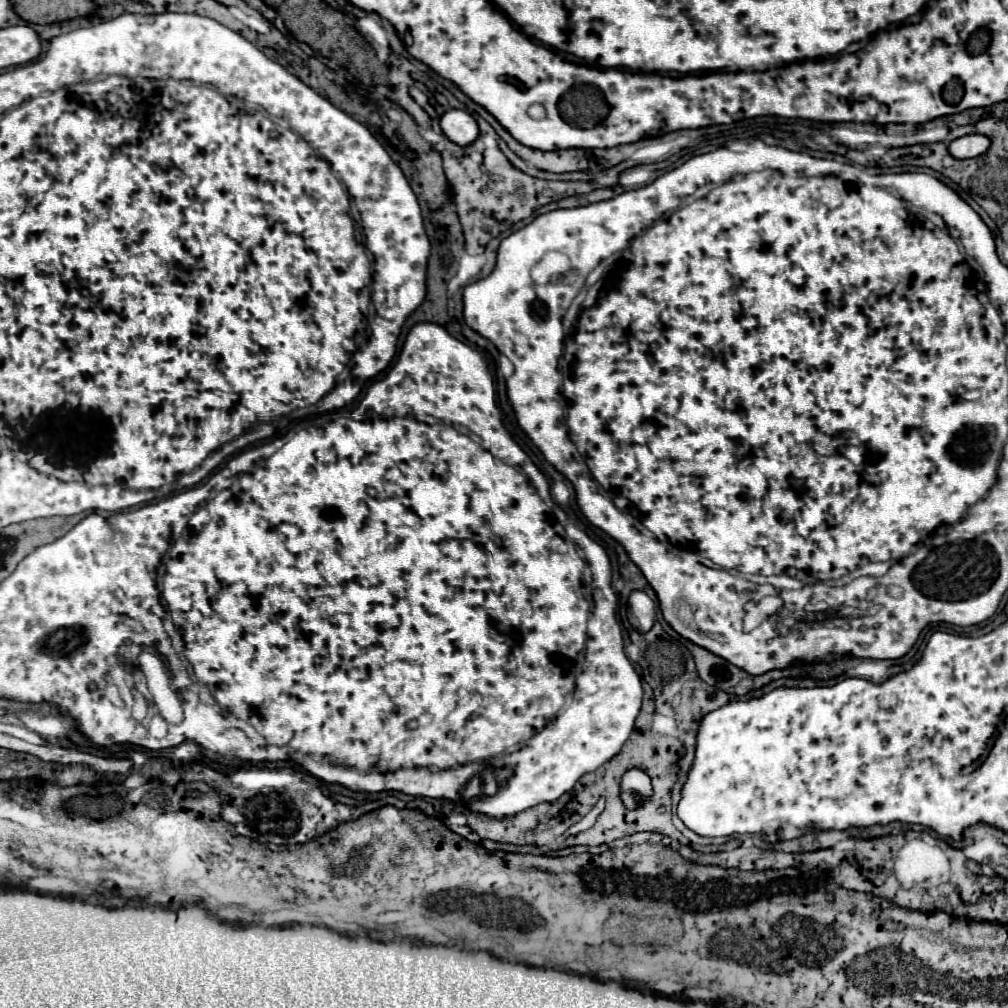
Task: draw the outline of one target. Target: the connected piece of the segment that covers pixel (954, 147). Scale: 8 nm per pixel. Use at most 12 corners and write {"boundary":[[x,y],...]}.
{"boundary":[[964,135],[950,143],[954,159],[972,159],[990,147],[984,135]]}

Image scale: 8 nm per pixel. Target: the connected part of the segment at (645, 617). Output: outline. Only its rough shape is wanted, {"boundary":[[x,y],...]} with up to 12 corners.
{"boundary":[[644,591],[628,599],[638,633],[654,625],[654,601]]}

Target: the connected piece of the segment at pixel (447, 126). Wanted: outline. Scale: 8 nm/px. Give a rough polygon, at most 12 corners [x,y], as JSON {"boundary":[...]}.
{"boundary":[[460,109],[446,111],[440,127],[460,147],[474,143],[478,125]]}

